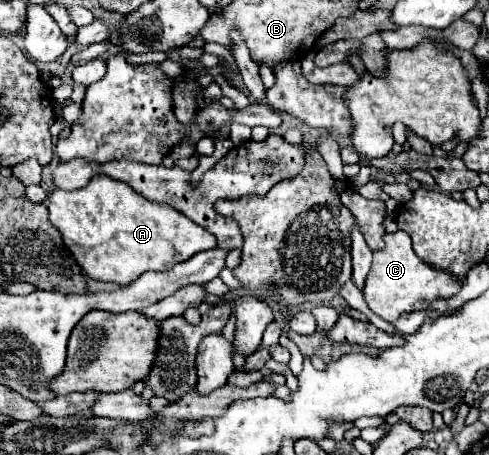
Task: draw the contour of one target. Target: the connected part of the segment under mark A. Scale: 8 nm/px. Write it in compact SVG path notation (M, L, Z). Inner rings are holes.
M106 174L94 176L78 190L54 188L48 196L48 210L50 222L62 234L64 246L72 252L82 272L100 282L126 286L142 272L166 272L194 254L216 246L216 236L182 212L146 200L128 184Z

